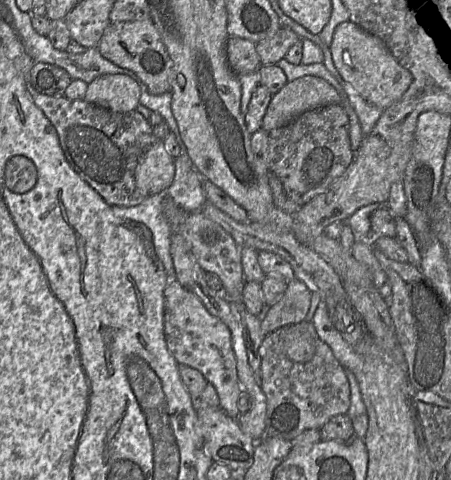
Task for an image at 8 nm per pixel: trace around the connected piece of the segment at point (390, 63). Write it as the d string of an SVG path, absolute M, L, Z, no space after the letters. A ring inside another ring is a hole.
M349 20L336 27L330 51L334 65L343 79L364 100L383 111L396 103L412 83L411 73L399 65L383 41Z

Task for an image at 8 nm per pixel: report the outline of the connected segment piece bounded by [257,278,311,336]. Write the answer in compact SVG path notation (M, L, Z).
M299 279L288 282L282 299L272 306L265 306L257 316L261 320L264 336L288 325L303 322L311 304L311 292Z

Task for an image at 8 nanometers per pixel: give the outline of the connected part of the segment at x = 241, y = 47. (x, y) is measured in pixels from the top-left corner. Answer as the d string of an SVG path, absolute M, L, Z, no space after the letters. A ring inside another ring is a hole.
M228 38L226 56L231 70L237 76L258 71L262 66L256 51L256 43L243 38Z

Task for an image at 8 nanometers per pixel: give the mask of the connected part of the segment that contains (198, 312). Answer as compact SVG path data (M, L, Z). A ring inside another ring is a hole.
M171 279L164 289L164 334L168 351L176 362L201 372L207 382L214 386L219 408L230 417L238 418L238 396L242 388L237 377L230 330L176 279Z

